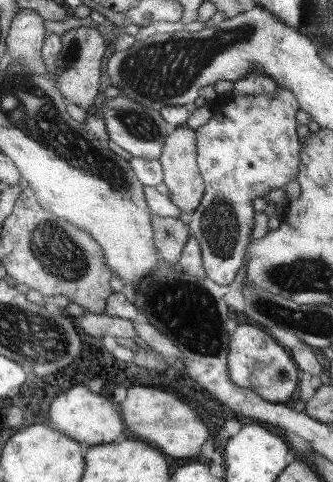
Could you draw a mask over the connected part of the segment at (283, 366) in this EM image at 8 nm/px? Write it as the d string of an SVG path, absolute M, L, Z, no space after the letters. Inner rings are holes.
M238 324L230 334L229 371L230 381L234 385L250 389L275 404L286 403L299 380L294 361L286 355L286 351L260 328L252 327L252 324Z

